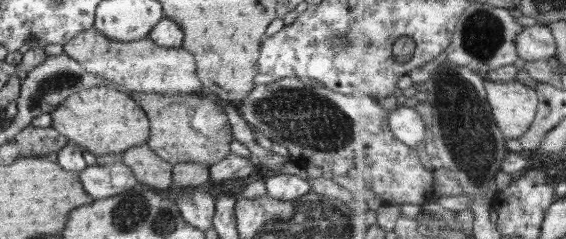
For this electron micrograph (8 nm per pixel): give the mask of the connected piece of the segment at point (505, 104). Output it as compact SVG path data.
M518 79L486 83L496 117L508 139L520 139L531 130L539 115L541 96L537 88L525 86Z

